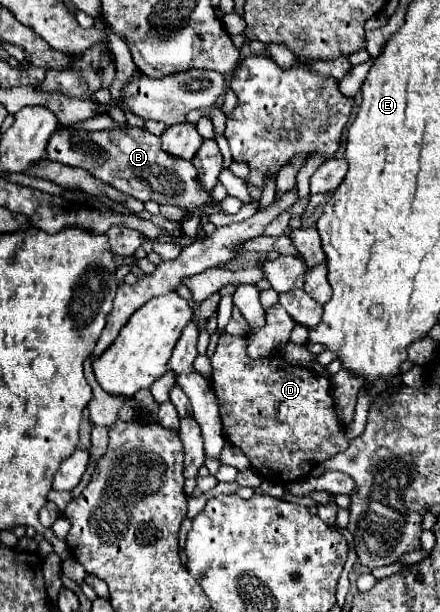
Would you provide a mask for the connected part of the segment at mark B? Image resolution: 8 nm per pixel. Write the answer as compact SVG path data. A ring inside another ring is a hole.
M126 126L126 128L100 130L100 132L64 130L64 136L56 132L48 144L46 158L72 168L84 168L98 180L142 202L154 200L156 204L172 204L188 214L194 214L198 208L204 206L218 206L212 194L200 186L194 164L190 160L182 160L166 154L160 148L160 138L142 128Z

